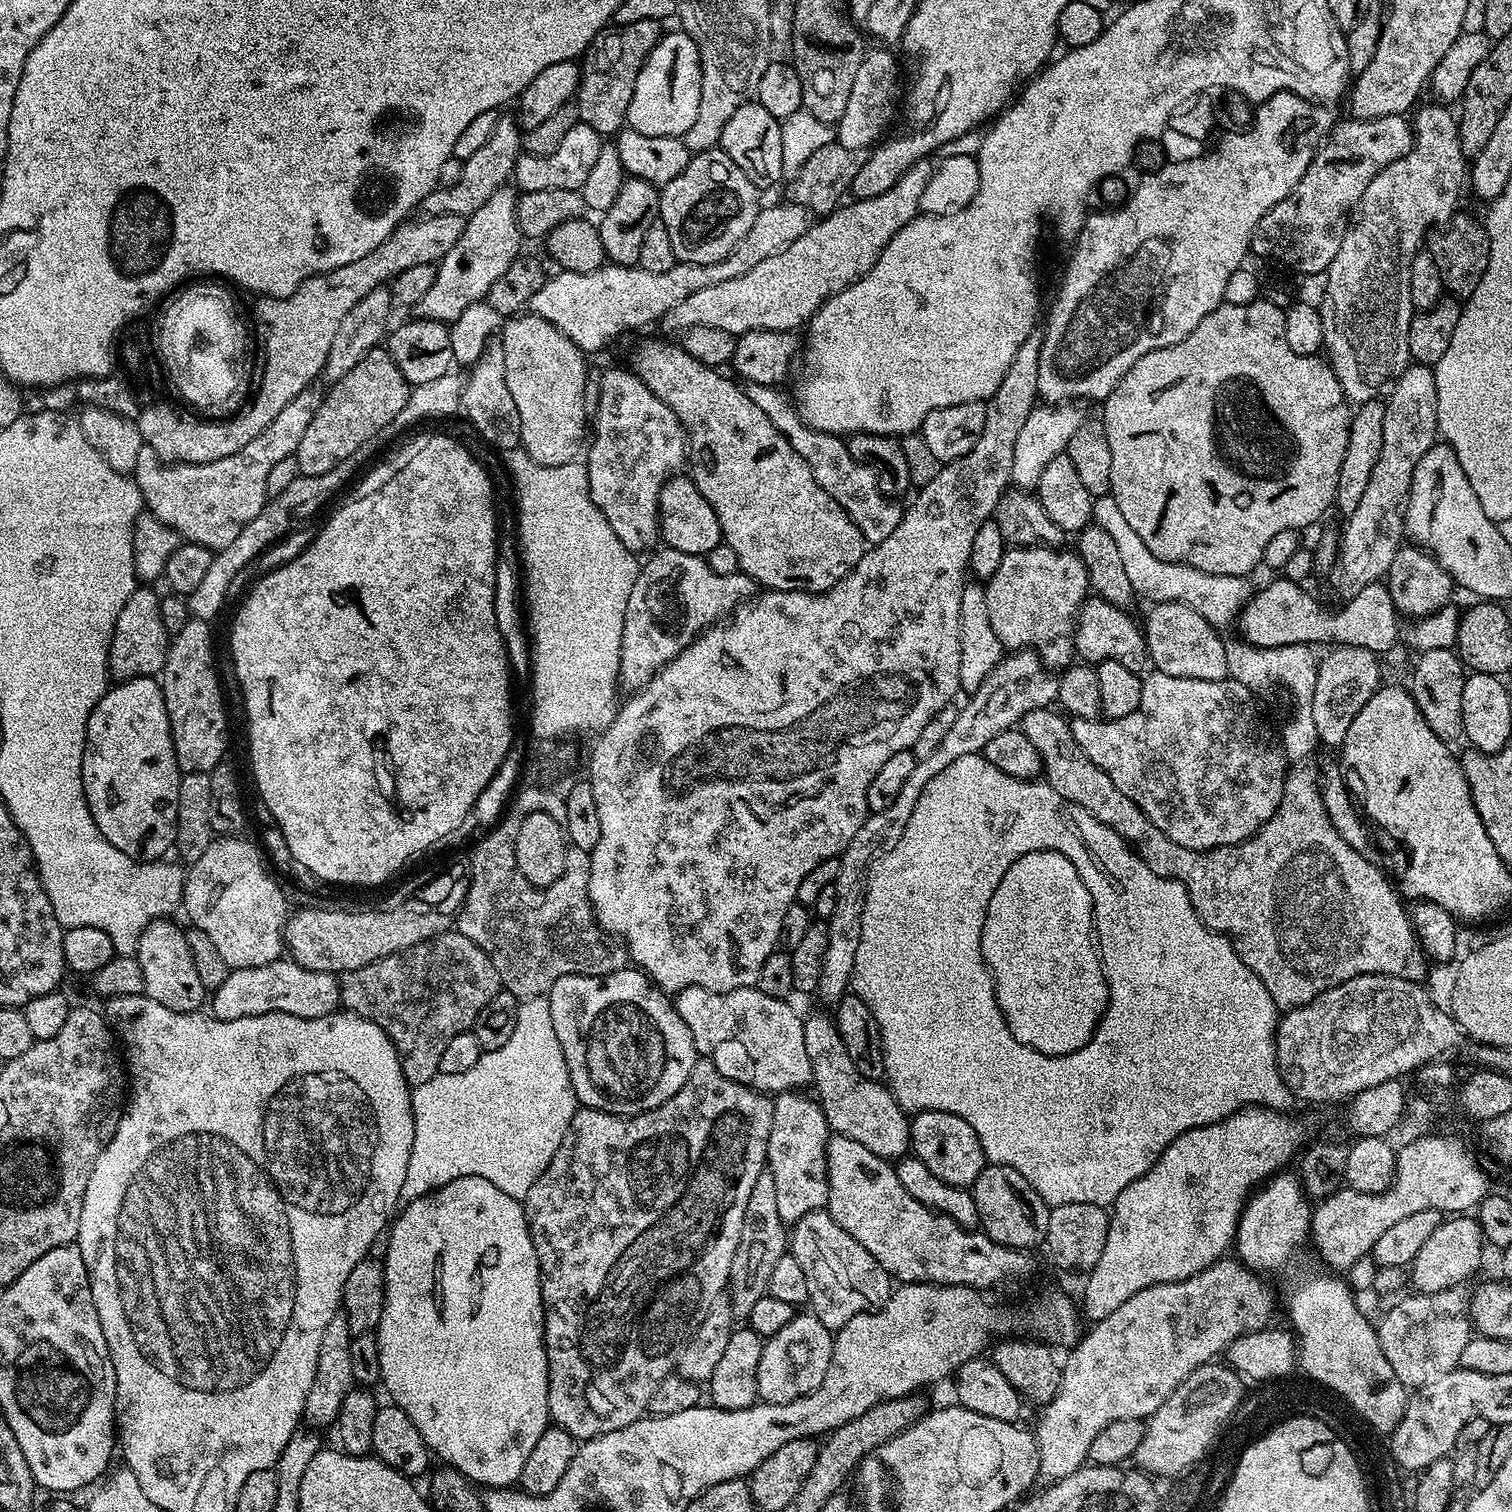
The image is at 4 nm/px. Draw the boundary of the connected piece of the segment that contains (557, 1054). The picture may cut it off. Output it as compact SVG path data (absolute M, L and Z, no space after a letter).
M531 996L521 1003L518 1026L514 1026L514 1034L506 1046L493 1052L484 1051L466 1074L438 1073L430 1078L430 1082L412 1088L410 1095L414 1146L410 1150L406 1182L402 1186L405 1201L427 1196L444 1184L467 1176L486 1178L486 1182L494 1182L498 1190L511 1196L515 1192L525 1196L546 1166L550 1166L578 1107L566 1058L558 1034L554 1034L554 1018L550 1018L550 1006L543 996Z

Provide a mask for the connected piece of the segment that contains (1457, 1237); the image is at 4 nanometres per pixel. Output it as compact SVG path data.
M1452 1214L1441 1219L1438 1230L1426 1238L1422 1250L1412 1259L1410 1284L1416 1292L1434 1294L1442 1290L1461 1287L1480 1268L1484 1260L1486 1241L1484 1231L1472 1214Z

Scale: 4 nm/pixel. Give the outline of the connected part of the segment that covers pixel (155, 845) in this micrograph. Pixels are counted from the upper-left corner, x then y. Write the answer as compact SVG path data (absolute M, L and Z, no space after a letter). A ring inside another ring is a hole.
M143 676L142 678L134 678L133 680L121 680L115 686L109 687L104 697L92 708L92 713L86 726L86 742L84 743L84 757L82 758L82 786L86 794L86 802L90 806L90 814L98 826L98 830L102 830L106 842L110 842L110 846L118 846L118 850L122 850L122 854L126 854L135 860L156 862L161 858L167 857L164 855L167 852L171 853L176 843L178 786L180 785L181 775L182 773L176 761L176 755L174 754L170 718L166 714L166 702L162 698L159 679Z

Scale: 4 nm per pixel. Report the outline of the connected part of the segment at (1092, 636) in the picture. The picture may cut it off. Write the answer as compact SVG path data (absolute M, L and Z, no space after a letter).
M1101 596L1085 599L1074 621L1074 652L1081 661L1100 665L1104 660L1122 662L1126 670L1143 673L1149 667L1149 652L1143 627L1128 617L1123 608L1106 602Z

